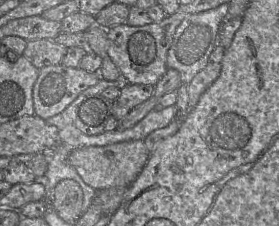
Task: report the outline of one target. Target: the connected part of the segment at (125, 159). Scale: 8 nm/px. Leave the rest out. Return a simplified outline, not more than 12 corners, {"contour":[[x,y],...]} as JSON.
{"contour":[[144,140],[73,150],[95,190],[128,187],[148,159]]}

